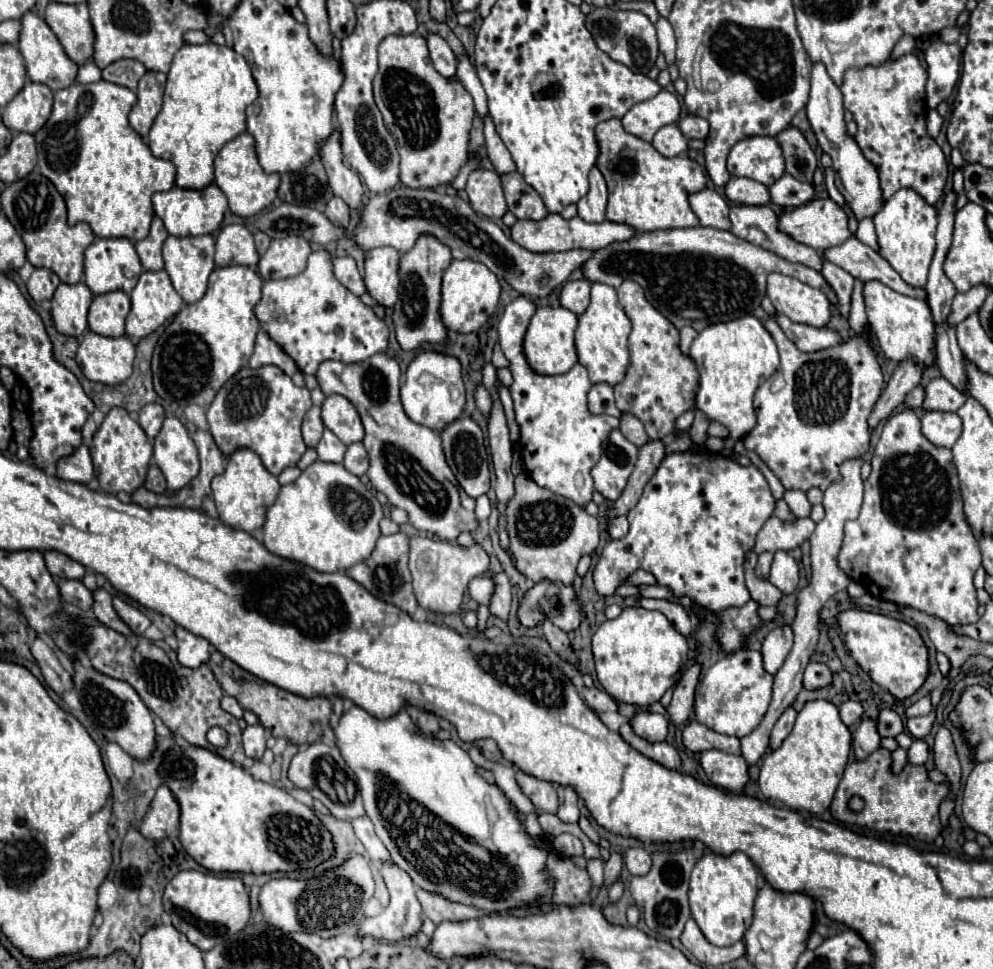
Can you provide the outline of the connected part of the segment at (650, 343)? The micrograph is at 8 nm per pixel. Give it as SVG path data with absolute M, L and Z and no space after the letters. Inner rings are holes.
M625 280L617 288L617 294L625 314L633 322L633 330L629 334L631 364L625 380L615 386L615 404L621 412L637 416L649 438L665 438L675 430L675 418L691 410L699 372L695 362L679 352L679 330L645 300L643 288L637 282Z

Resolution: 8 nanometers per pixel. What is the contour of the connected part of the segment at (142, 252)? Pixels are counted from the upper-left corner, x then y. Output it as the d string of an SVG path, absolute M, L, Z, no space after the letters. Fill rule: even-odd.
M153 218L153 224L151 224L151 232L145 240L139 240L135 242L135 250L141 258L141 264L145 270L163 270L163 258L161 258L161 248L167 240L167 230L163 226L163 222L159 218Z

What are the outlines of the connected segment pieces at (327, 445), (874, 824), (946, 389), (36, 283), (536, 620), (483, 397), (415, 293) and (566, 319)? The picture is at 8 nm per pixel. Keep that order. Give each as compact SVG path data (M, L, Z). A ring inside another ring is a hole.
M325 430L321 442L317 444L317 454L323 462L341 462L345 456L345 448L347 446L331 430Z
M885 748L875 750L865 760L851 760L839 782L831 804L831 816L843 824L855 824L863 828L873 828L877 832L891 832L901 836L911 836L921 842L933 842L943 826L939 822L939 804L949 794L945 784L935 784L929 780L925 766L907 764L899 774L891 772L891 754ZM851 796L861 796L865 806L861 812L851 812L847 802Z
M933 378L925 388L925 402L923 410L941 410L941 412L955 412L965 402L965 396L955 390L945 378Z
M35 268L27 282L27 290L29 290L31 298L39 304L43 300L51 300L59 284L61 284L61 280L55 272L51 272L47 268Z
M539 580L523 594L517 616L525 628L535 628L549 620L559 624L561 630L571 632L579 628L585 612L573 584L563 586L561 582Z
M479 386L477 392L475 392L475 398L477 398L477 406L479 406L479 410L487 416L489 410L491 410L491 394L489 394L489 390L487 390L485 386Z
M419 236L415 246L409 252L401 254L399 264L399 300L393 308L393 322L397 330L397 342L403 350L415 350L423 342L439 344L447 340L447 328L439 318L439 302L441 302L441 276L451 264L451 252L441 244L435 236Z
M551 306L537 308L525 332L525 340L523 340L523 352L525 352L525 358L531 370L537 374L549 374L549 376L565 374L577 362L575 344L573 344L575 328L577 328L577 314L561 306L559 308L551 308Z

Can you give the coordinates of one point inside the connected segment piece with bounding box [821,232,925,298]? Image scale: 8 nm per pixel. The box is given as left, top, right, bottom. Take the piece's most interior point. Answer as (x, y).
(862, 262)

